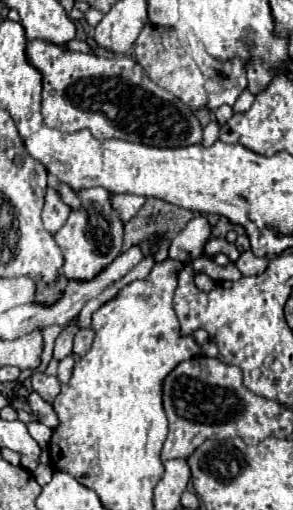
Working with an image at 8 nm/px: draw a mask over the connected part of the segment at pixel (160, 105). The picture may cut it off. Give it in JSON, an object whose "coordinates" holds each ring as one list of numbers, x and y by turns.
{"coordinates":[[32,40,26,42,26,58,42,74,42,116,50,128,60,132,86,128,98,140,118,138,160,148,202,142,202,126,196,114,168,90,156,86,144,68,126,56,100,58]]}

